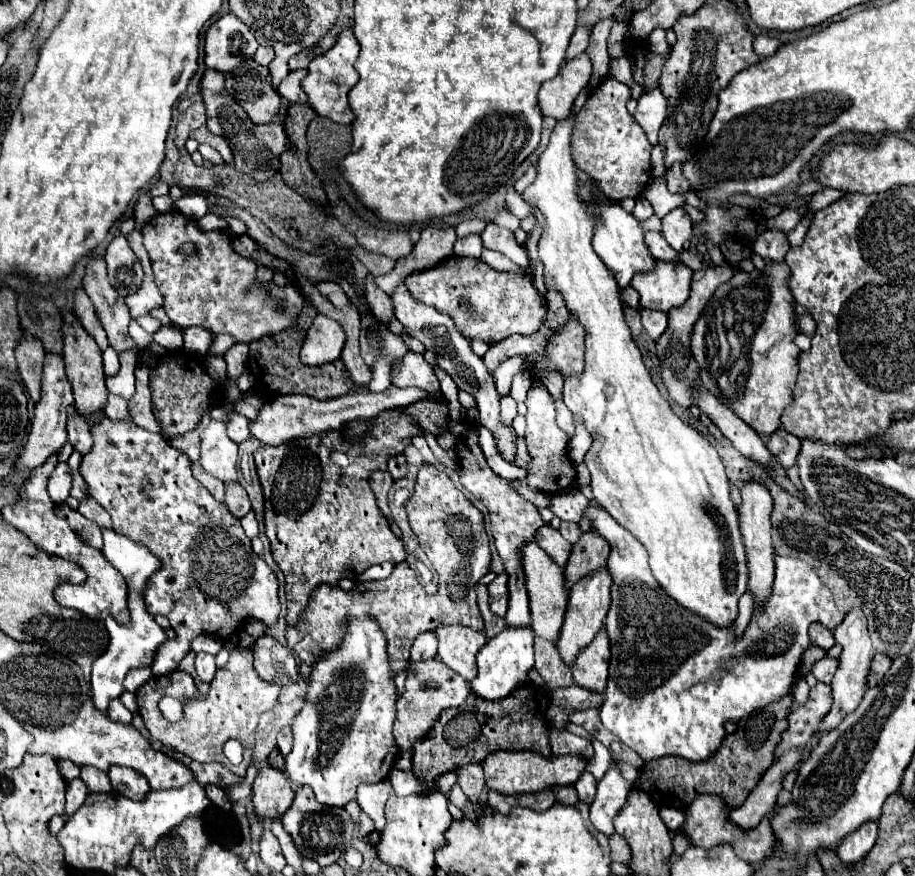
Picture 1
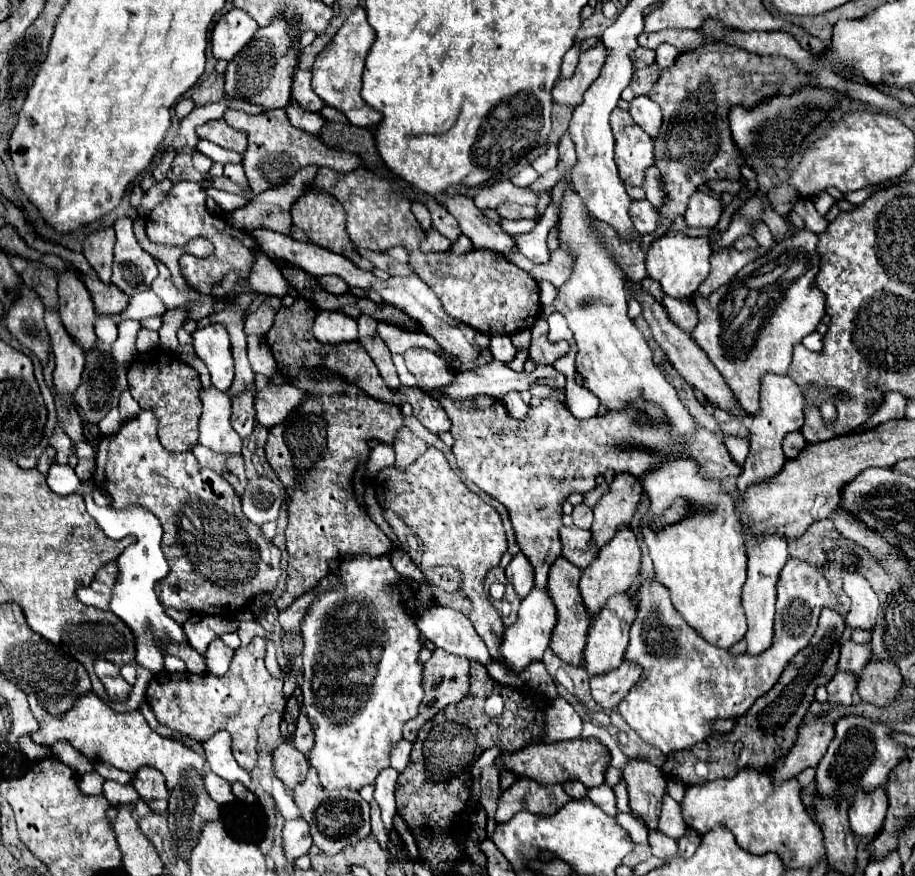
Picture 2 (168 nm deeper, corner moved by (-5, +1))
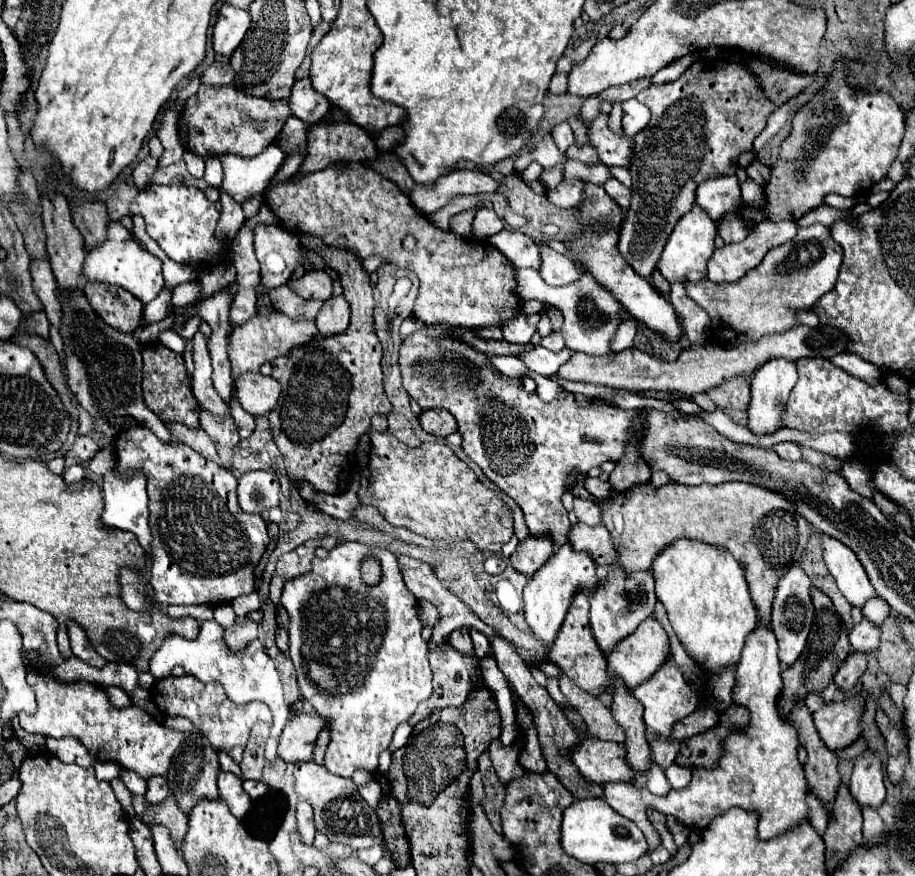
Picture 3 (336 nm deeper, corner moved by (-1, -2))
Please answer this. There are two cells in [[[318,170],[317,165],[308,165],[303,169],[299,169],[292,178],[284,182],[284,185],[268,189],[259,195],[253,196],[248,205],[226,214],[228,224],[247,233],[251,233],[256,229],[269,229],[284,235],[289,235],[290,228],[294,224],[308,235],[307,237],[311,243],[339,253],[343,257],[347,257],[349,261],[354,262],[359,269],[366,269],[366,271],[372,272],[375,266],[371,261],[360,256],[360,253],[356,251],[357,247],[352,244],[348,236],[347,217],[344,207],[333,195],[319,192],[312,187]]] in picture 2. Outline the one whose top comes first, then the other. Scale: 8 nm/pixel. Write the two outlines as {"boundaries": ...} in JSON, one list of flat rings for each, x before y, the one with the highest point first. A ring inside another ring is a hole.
{"boundaries":[[[308,165,303,169,299,169,292,178,284,182,284,185,268,189,259,195,253,196,253,199,249,201,248,205,244,205,232,211,232,213,226,214,228,224,236,227,236,229,242,229,242,231,246,231,247,233,251,233,256,229,269,229,277,231,277,233,289,235,290,228,293,226,291,207,299,197,306,194,306,190,309,190,313,186,318,170,317,165]],[[311,187,306,190,306,194,299,197,296,203,291,207,291,219,298,229,308,235,311,243,325,247,330,251,339,253,343,257,347,257,349,261,354,262,359,269,366,269,366,271,372,272,375,269,371,261,360,256,360,253,356,251,356,246,352,244,347,230,347,217,344,207,334,198,326,192,319,192,315,188]]]}

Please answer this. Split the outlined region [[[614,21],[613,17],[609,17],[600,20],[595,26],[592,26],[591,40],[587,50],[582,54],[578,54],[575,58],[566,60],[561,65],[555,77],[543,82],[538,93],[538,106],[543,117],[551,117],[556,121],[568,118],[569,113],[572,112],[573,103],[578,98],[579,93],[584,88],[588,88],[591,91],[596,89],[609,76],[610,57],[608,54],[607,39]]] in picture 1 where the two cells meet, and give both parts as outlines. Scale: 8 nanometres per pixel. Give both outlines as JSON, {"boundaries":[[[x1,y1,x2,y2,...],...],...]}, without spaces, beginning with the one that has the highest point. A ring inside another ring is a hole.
{"boundaries":[[[609,17,600,20,595,26,592,26,591,40,586,50,592,63,592,74,587,87,591,91,599,87,606,77,609,76,610,57,607,39,614,21,613,17]],[[587,52,566,60,555,77,546,80,538,93,538,106,543,117,564,120,572,112,579,93,588,87,592,63]]]}

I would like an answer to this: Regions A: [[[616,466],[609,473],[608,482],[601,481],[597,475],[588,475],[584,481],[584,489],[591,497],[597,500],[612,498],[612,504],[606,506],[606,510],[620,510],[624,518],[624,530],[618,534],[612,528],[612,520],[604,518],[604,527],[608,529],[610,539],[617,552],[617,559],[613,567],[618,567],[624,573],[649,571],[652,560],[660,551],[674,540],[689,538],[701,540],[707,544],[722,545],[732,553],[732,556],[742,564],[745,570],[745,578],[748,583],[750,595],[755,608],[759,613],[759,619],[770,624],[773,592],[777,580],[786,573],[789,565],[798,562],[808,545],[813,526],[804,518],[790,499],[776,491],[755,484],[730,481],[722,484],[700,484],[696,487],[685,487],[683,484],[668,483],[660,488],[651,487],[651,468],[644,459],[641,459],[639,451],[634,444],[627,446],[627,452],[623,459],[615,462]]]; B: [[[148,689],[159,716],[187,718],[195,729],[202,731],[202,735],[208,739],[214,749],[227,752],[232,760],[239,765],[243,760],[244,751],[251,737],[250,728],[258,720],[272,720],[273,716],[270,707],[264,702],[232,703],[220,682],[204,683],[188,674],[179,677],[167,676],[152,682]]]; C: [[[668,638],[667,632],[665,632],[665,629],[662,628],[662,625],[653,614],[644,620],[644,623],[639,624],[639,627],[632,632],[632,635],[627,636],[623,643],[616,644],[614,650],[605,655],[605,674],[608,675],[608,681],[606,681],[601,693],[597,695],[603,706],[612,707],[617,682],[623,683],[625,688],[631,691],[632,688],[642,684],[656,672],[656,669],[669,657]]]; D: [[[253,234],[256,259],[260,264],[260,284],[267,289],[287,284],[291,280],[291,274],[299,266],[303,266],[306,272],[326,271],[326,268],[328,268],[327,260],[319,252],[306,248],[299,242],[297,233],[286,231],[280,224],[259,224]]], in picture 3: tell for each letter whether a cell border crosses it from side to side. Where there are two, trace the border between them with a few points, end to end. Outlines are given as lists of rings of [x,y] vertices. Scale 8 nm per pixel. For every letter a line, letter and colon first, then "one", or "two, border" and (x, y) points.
A: two, border (608, 481), (609, 485), (616, 492), (621, 493), (634, 485), (648, 483)
B: one
C: one
D: one

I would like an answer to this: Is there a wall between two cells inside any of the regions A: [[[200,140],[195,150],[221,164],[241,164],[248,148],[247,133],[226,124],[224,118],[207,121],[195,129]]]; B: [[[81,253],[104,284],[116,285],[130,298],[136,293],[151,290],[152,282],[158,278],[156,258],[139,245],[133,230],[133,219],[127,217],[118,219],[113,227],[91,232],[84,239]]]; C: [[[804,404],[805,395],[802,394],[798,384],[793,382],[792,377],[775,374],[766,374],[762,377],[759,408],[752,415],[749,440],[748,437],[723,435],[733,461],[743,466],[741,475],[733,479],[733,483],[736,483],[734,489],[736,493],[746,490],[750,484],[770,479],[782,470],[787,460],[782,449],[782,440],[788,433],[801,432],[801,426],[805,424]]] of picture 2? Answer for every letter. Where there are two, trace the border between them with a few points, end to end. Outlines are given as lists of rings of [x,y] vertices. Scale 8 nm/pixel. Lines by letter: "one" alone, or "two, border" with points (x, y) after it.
A: two, border (200, 140), (207, 139), (224, 148), (230, 148), (242, 154)
B: two, border (113, 227), (115, 241), (112, 249), (111, 283)
C: two, border (749, 439), (749, 450), (742, 462), (743, 465)

